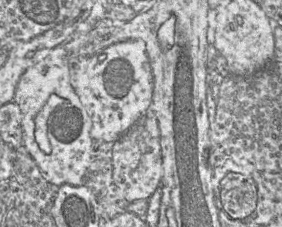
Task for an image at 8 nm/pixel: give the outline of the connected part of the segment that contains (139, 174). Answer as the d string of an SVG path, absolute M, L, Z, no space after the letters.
M152 109L146 110L146 112L113 143L111 159L113 184L121 191L127 202L130 203L141 199L148 200L158 187L161 188L162 157L160 136L158 122Z

